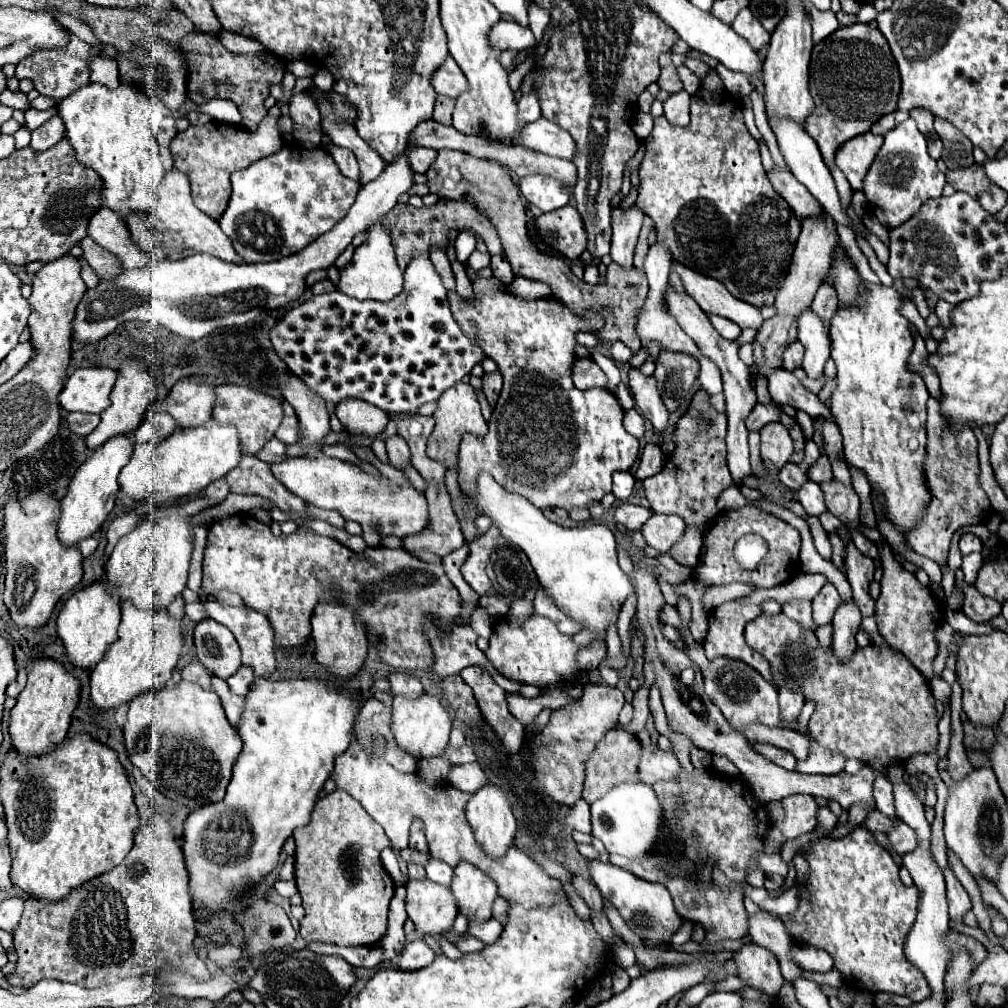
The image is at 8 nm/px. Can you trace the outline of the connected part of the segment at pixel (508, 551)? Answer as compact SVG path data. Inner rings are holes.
M490 528L486 534L470 542L470 554L462 564L462 576L480 596L504 596L516 600L538 590L538 578L526 554L518 546L504 540L496 528Z

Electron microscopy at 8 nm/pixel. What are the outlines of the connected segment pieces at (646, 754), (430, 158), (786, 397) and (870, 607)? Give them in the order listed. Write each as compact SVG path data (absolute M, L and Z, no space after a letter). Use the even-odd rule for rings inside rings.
M656 744L642 750L640 760L640 780L644 784L656 784L660 780L678 778L680 764L672 752L662 752Z
M416 148L416 150L412 150L410 152L410 164L412 164L412 168L414 168L414 172L418 172L418 174L424 174L428 168L430 168L430 164L436 160L436 150L432 150L432 148Z
M784 370L772 372L772 376L768 378L768 390L776 404L790 404L794 408L808 412L812 418L822 416L832 420L832 414L826 408L826 404L820 402L816 394L806 390L792 372L784 372Z
M848 542L844 566L846 566L846 578L852 586L854 602L860 606L862 616L872 616L874 614L874 600L868 594L868 584L874 578L874 560L860 554L856 550L854 542Z

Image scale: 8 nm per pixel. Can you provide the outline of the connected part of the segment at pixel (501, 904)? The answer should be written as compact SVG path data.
M496 898L492 916L494 916L498 922L502 922L502 924L506 924L506 922L508 922L508 902L506 902L504 898Z

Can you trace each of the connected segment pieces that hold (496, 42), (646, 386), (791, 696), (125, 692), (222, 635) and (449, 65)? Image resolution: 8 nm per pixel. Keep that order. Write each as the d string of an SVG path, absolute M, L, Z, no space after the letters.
M498 20L490 28L490 46L498 46L498 50L526 50L526 48L532 48L534 44L536 44L536 40L534 40L534 34L530 32L530 28L518 26L516 22Z
M630 368L628 386L632 390L632 396L638 404L638 408L654 424L656 434L662 436L662 432L668 424L668 410L666 410L660 394L658 394L656 378L654 376L644 376L638 368Z
M786 686L780 688L780 710L782 710L782 722L794 722L804 706L804 696L796 690L790 690Z
M132 602L122 604L122 622L118 640L108 648L108 654L90 674L90 698L96 708L112 710L128 704L138 694L162 690L172 676L172 670L182 652L182 622L168 616L166 610L138 610Z
M204 618L202 622L196 624L194 628L194 644L196 644L196 652L198 652L198 660L218 678L226 680L228 676L232 676L240 662L240 646L234 638L234 634L210 620Z
M446 58L444 66L440 66L434 76L432 76L432 86L438 94L448 96L448 98L458 98L458 94L466 92L466 76L462 74L462 70L458 68L458 64L454 62L454 58Z

